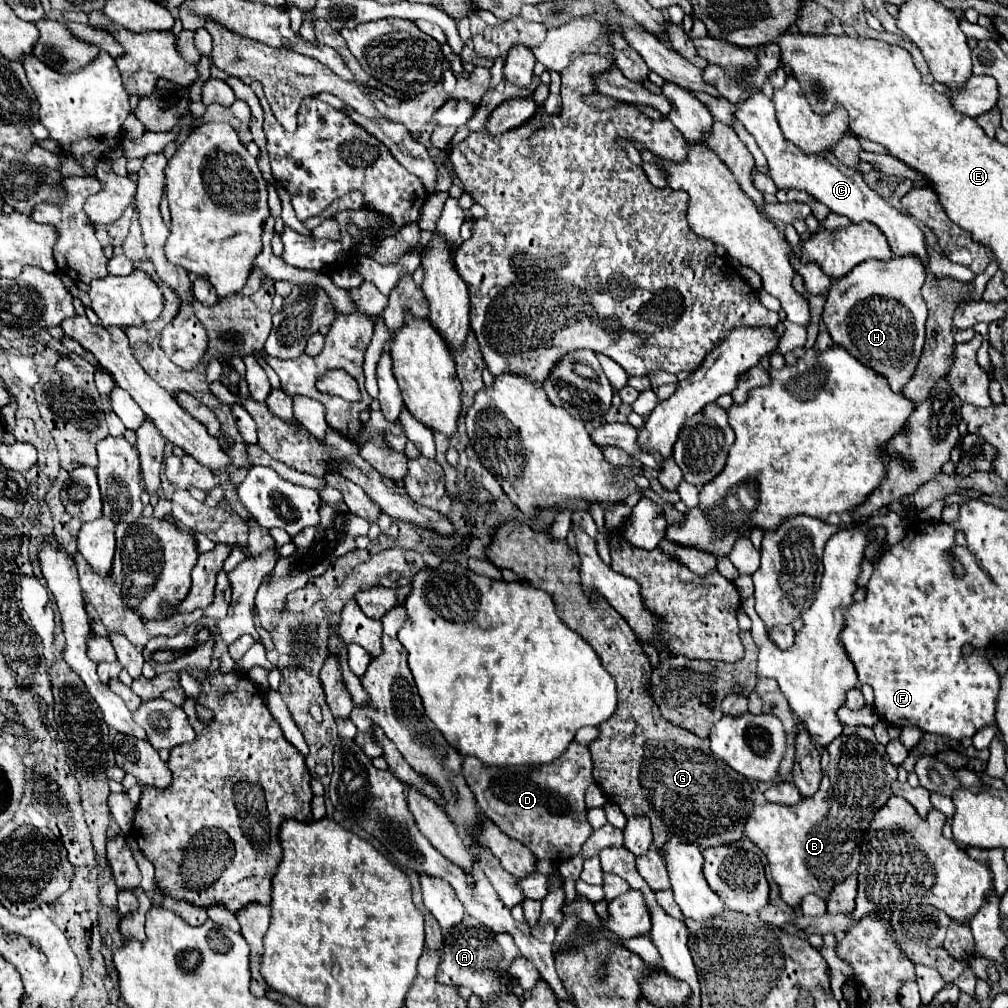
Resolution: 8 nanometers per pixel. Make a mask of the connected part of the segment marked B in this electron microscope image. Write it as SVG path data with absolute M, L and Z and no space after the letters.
M845 726L843 732L823 750L821 766L823 780L813 798L801 800L799 806L791 808L763 802L753 808L745 824L747 838L765 854L771 876L779 886L779 896L791 908L799 908L807 894L817 894L821 900L827 902L833 888L857 872L861 842L867 826L871 824L875 812L891 798L891 784L897 780L897 766L891 764L885 746L877 744L873 730L867 726Z

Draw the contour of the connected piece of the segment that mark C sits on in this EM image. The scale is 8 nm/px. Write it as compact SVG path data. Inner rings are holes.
M763 92L745 100L741 110L737 112L737 120L745 126L745 130L749 134L755 136L759 148L763 150L763 154L767 158L769 172L771 172L771 178L777 188L803 190L803 192L811 194L813 198L817 198L821 204L825 204L831 212L847 216L853 224L863 224L863 222L875 224L885 234L893 256L897 256L897 258L915 256L921 260L921 264L925 268L929 268L929 252L927 252L923 232L919 230L917 222L911 216L907 216L905 212L899 212L897 208L887 204L877 192L873 192L863 182L863 174L872 170L870 163L861 161L857 168L847 168L833 156L833 152L823 154L821 158L809 158L807 154L801 154L801 150L797 150L797 146L789 146L789 142L785 142L785 138L781 138L773 102Z

